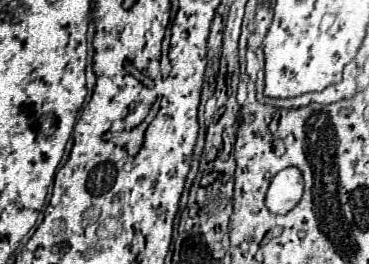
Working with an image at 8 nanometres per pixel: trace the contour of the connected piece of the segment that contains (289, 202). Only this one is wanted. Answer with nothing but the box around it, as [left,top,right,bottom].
[266,168,302,214]

